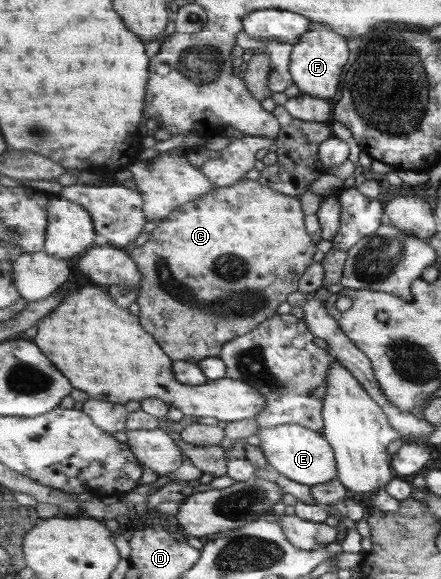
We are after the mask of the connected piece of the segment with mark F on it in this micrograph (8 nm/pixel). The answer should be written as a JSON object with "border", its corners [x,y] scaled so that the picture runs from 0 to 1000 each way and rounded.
{"border":[[[707,40],[703,52],[664,78],[655,119],[680,159],[717,169],[757,169],[762,159],[771,155],[771,135],[780,114],[789,111],[789,100],[794,100],[794,86],[780,60],[757,55],[755,48],[737,41]]]}

